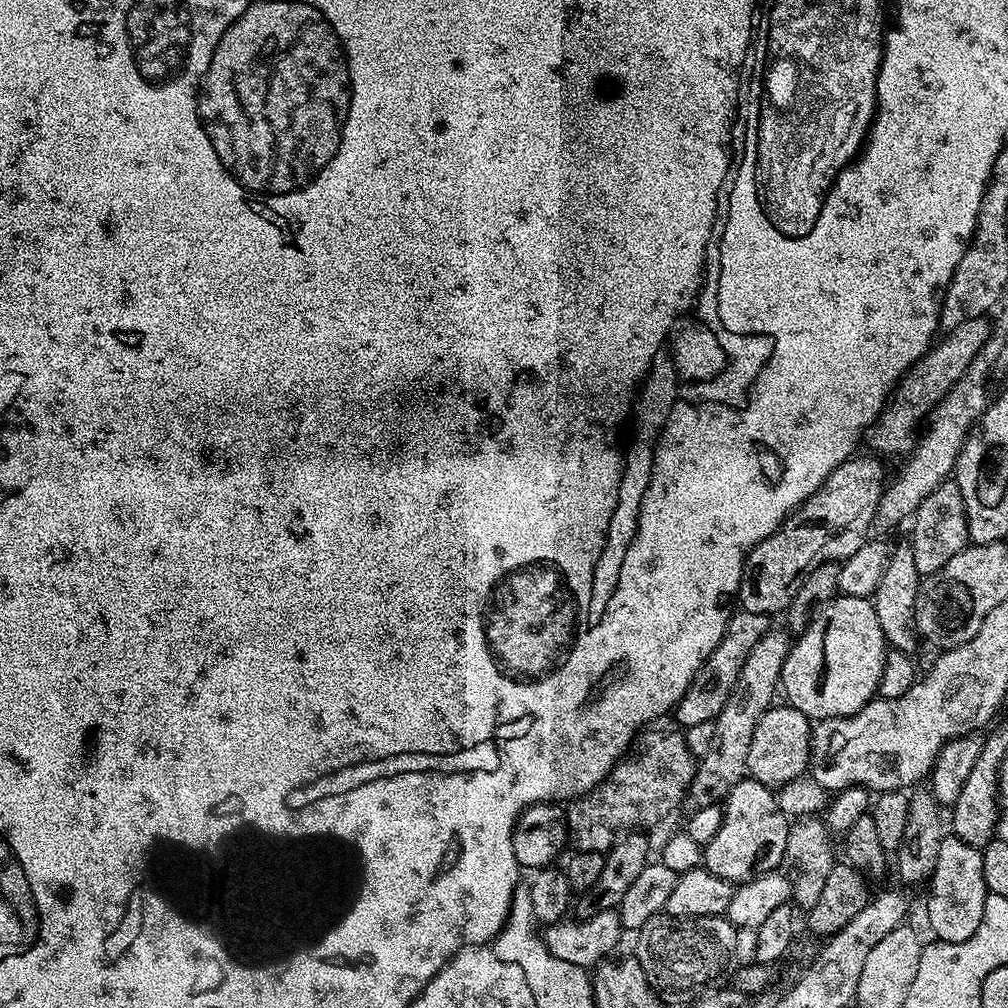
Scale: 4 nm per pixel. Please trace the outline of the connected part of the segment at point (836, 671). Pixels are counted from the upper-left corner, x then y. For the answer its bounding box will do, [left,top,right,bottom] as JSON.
[780,595,886,721]

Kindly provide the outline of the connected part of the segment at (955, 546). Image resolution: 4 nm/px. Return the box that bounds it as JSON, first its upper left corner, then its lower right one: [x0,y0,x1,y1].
[910,482,969,578]

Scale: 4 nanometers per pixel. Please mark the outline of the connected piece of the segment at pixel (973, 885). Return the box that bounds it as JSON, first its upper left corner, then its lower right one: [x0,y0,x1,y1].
[926,835,987,944]

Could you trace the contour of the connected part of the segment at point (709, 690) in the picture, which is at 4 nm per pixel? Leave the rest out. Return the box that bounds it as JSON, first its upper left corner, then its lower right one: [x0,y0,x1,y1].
[674,610,769,728]

